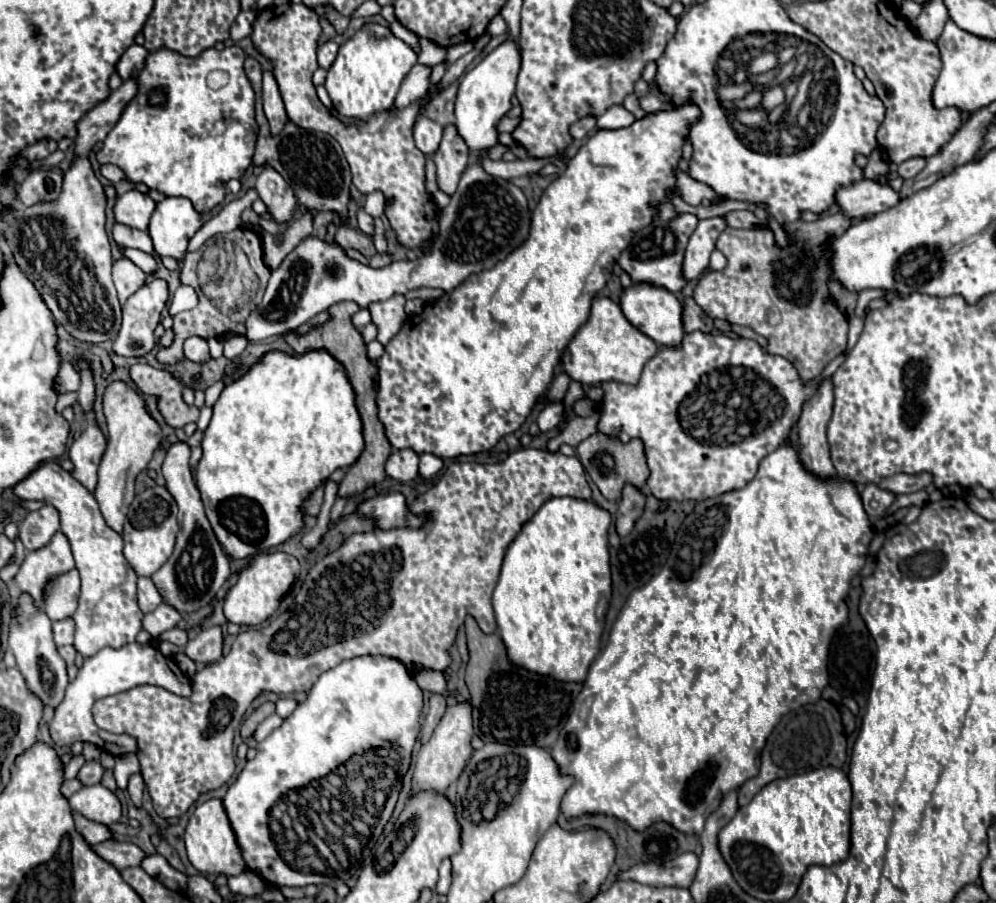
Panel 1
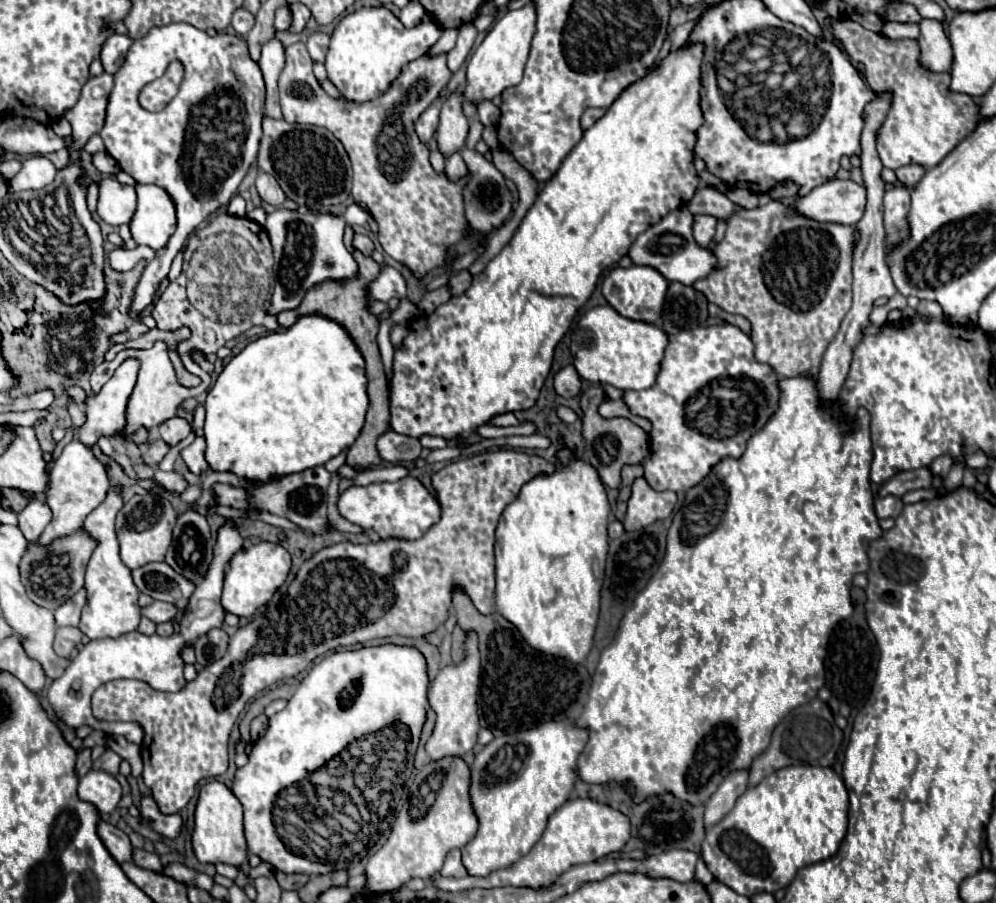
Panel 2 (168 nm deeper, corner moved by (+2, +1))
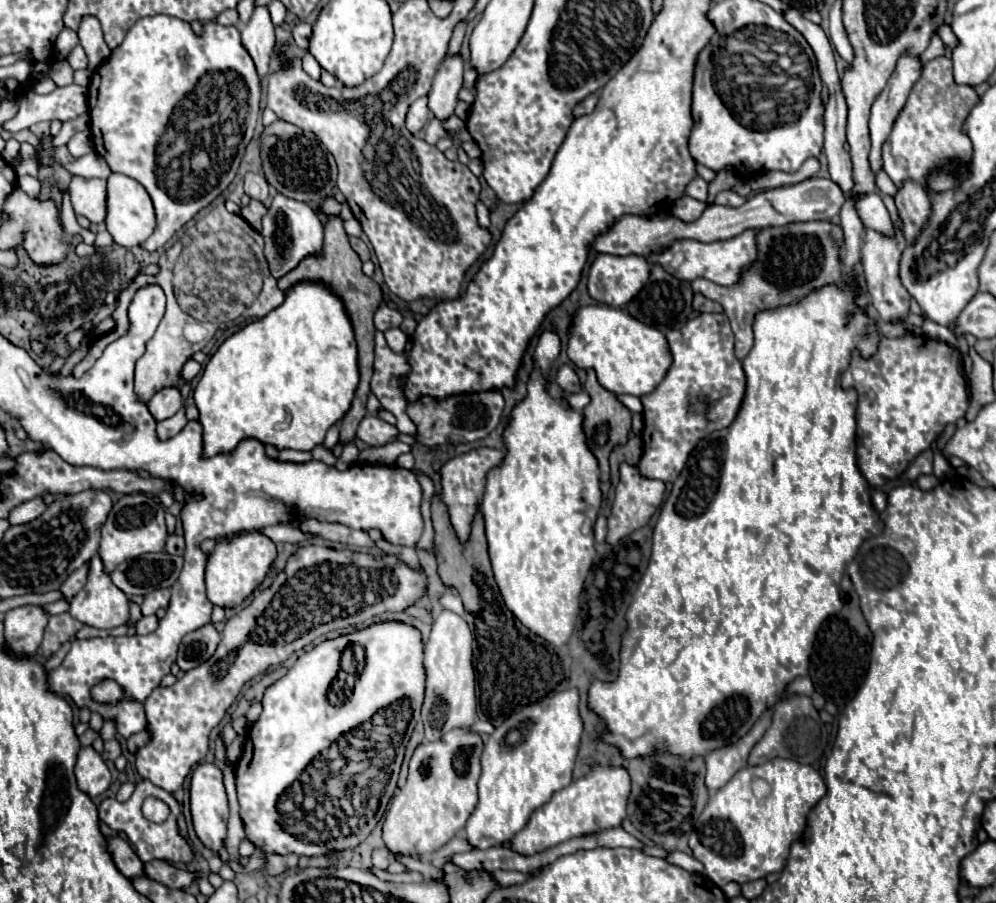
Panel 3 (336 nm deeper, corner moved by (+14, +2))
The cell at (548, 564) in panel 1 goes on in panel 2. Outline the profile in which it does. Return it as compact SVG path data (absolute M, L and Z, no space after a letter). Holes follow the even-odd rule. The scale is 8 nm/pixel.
M560 447L556 453L556 471L554 473L540 473L534 479L530 479L528 483L524 483L524 487L520 489L518 497L506 505L504 513L500 515L500 523L496 529L496 609L518 627L518 631L528 639L528 643L532 643L532 647L536 647L538 651L556 655L556 657L564 657L570 659L574 663L582 663L592 647L592 637L594 637L594 629L596 629L596 621L598 621L598 607L600 607L600 585L602 585L602 575L604 573L604 561L606 561L606 553L608 553L608 535L606 535L606 525L608 525L608 515L610 515L610 503L608 503L608 495L604 489L604 483L600 481L598 471L576 457L574 449L570 447Z

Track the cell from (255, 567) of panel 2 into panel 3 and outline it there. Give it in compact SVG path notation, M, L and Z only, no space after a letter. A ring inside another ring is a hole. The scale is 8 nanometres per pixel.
M244 532L232 540L222 538L208 558L206 566L206 592L208 600L220 608L240 606L262 580L266 578L272 562L276 558L274 542L260 532Z

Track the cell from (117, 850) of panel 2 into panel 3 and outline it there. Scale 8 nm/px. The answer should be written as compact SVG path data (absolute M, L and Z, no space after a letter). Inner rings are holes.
M110 836L110 838L106 838L106 842L108 842L108 852L110 852L114 864L126 878L134 878L134 876L142 874L144 864L126 840L122 840L120 836Z

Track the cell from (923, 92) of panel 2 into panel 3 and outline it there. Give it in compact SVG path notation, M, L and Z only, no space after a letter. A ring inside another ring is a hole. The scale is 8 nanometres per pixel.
M938 56L926 62L920 82L914 84L906 106L892 126L892 134L882 146L882 170L894 180L896 186L900 186L906 178L922 184L932 168L954 158L964 162L970 160L972 144L970 138L962 134L962 122L978 100L980 98L972 86L958 86L954 82L952 62L948 56Z

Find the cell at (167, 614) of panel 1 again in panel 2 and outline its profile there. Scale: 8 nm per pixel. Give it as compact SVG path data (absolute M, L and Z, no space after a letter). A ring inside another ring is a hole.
M154 601L152 605L142 609L142 615L146 615L148 619L152 619L154 623L164 623L164 621L172 621L176 617L178 609L172 603L164 603L164 601Z

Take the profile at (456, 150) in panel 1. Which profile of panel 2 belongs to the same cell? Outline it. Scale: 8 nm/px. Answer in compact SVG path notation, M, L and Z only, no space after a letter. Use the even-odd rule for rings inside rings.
M454 91L448 95L448 99L442 103L440 109L440 125L438 125L438 149L448 157L450 153L458 151L466 143L468 135L468 119L462 113L464 93Z

